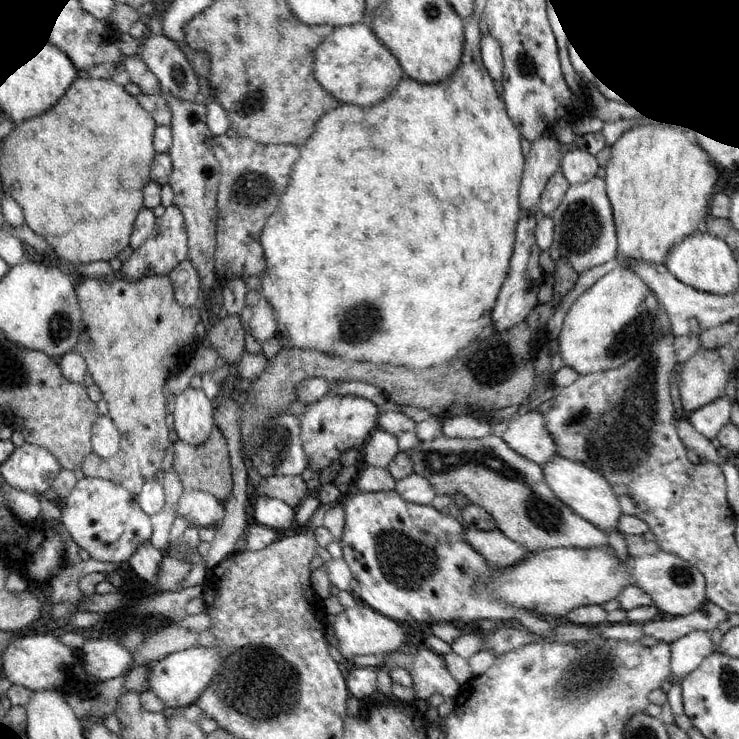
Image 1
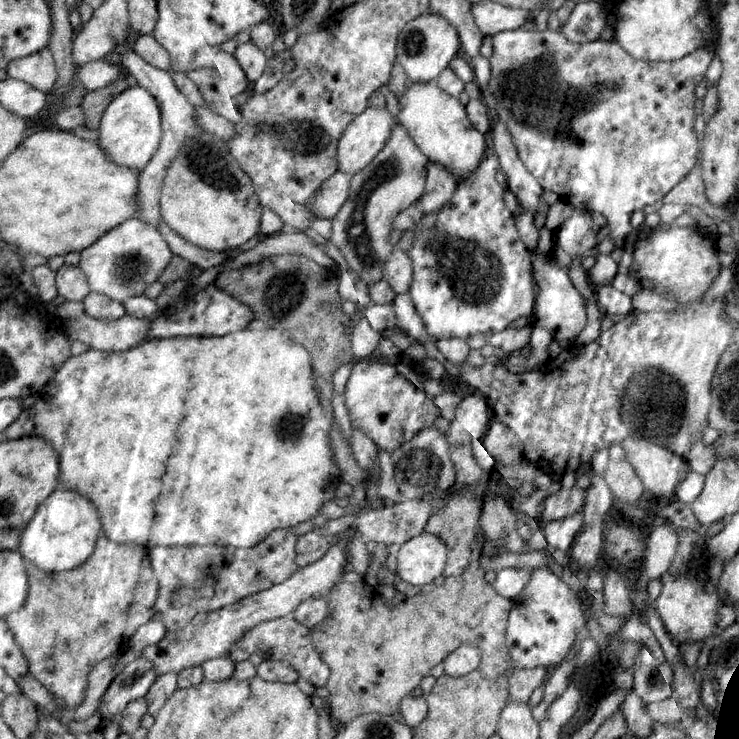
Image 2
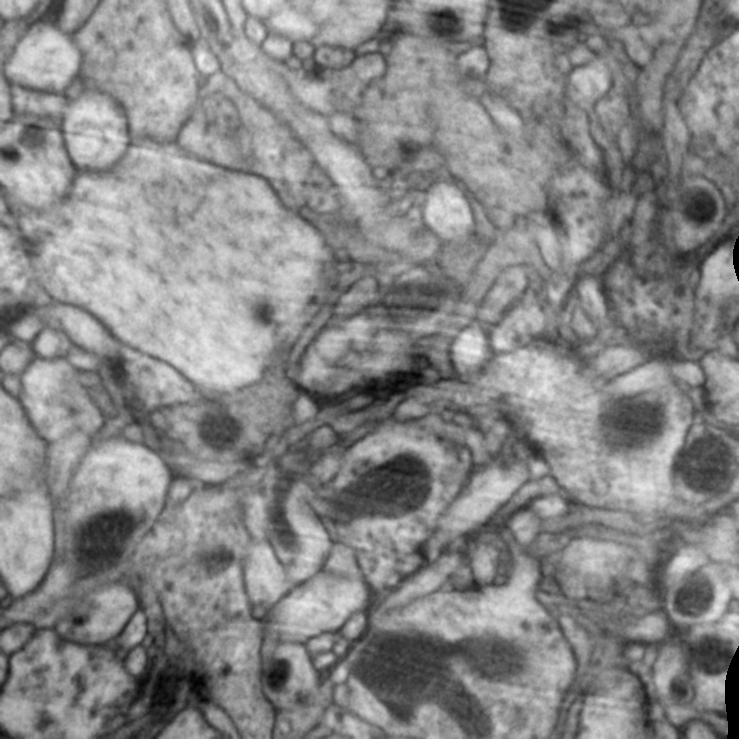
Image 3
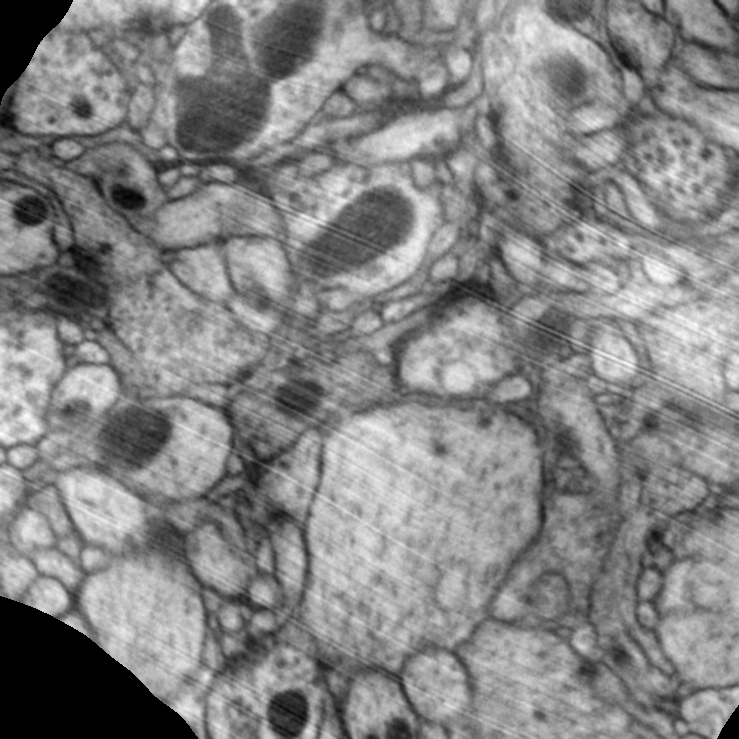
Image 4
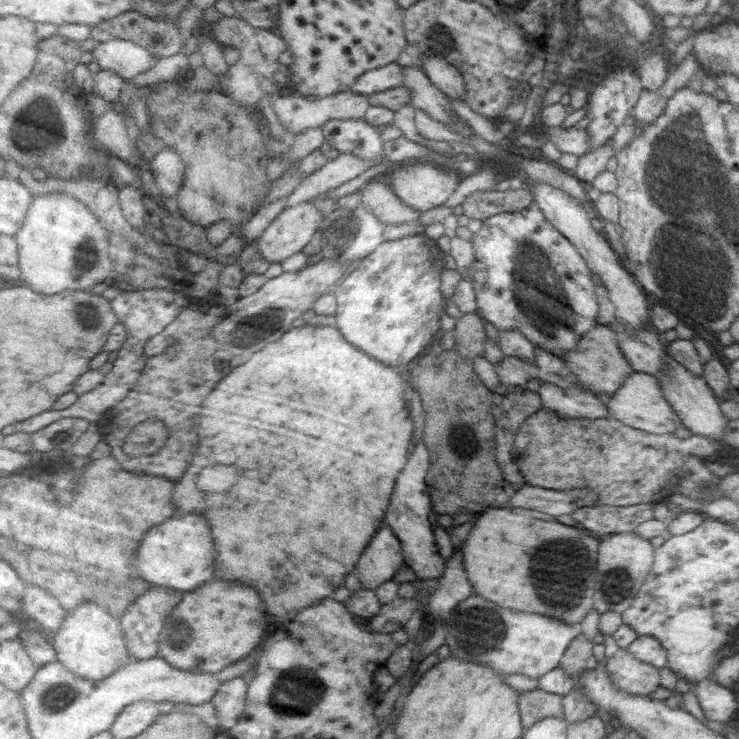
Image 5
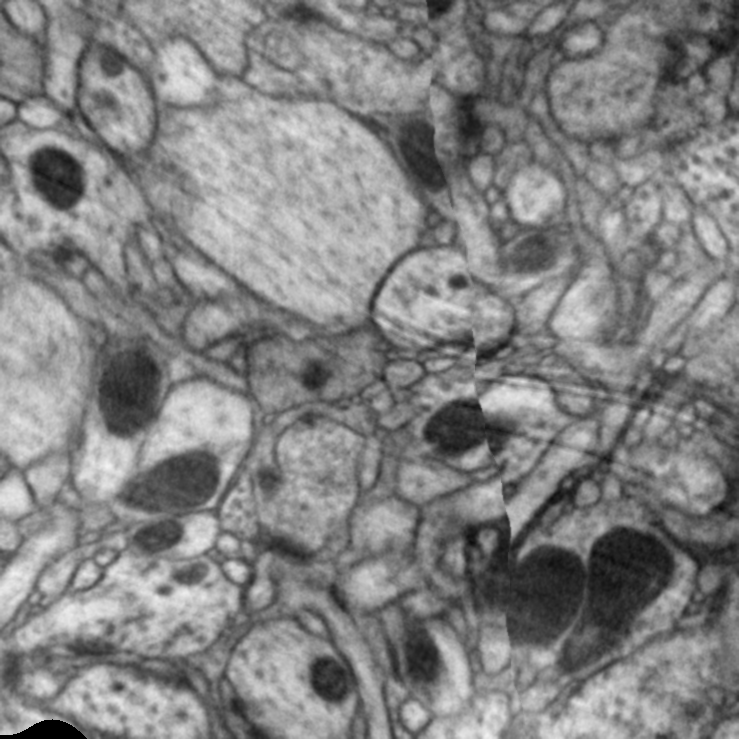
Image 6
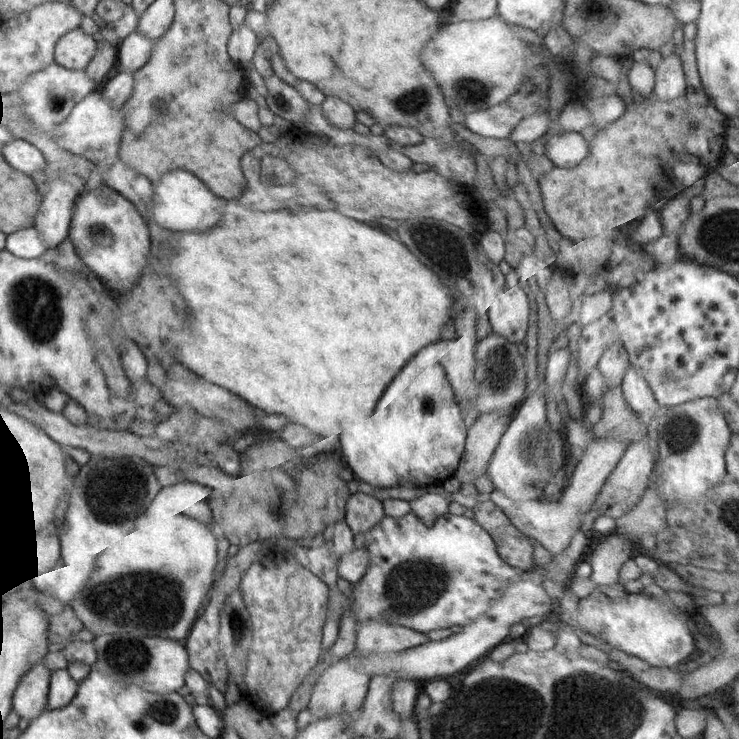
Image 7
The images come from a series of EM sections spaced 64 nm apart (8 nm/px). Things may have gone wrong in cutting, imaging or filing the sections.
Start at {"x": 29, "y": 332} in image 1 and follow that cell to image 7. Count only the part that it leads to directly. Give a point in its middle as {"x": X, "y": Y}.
{"x": 476, "y": 63}

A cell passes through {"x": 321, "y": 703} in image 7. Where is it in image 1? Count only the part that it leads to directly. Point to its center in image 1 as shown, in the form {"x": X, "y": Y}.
{"x": 587, "y": 491}

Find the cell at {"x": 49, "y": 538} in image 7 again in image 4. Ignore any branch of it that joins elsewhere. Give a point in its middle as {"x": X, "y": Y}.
{"x": 51, "y": 562}

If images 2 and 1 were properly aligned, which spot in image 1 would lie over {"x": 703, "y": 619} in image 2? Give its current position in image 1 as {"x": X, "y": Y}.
{"x": 24, "y": 674}

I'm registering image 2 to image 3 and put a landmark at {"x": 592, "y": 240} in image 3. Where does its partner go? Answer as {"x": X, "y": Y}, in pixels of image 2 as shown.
{"x": 562, "y": 602}

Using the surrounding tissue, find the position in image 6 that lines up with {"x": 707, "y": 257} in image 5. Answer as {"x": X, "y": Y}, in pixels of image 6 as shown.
{"x": 553, "y": 621}

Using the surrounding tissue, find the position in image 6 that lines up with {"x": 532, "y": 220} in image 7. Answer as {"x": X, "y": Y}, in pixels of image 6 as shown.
{"x": 533, "y": 127}

